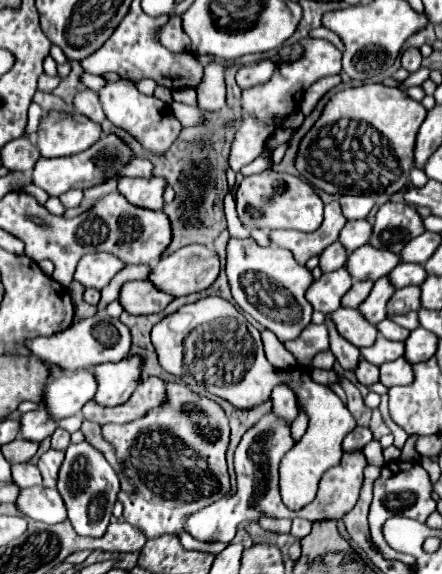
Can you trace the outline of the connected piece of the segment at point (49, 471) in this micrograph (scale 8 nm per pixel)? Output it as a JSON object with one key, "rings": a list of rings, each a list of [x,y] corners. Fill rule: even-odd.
{"rings":[[[52,448],[44,456],[40,456],[38,468],[42,472],[42,478],[44,478],[44,486],[46,488],[56,488],[58,470],[60,470],[62,460],[64,460],[64,452],[58,452],[58,450],[52,450]]]}

